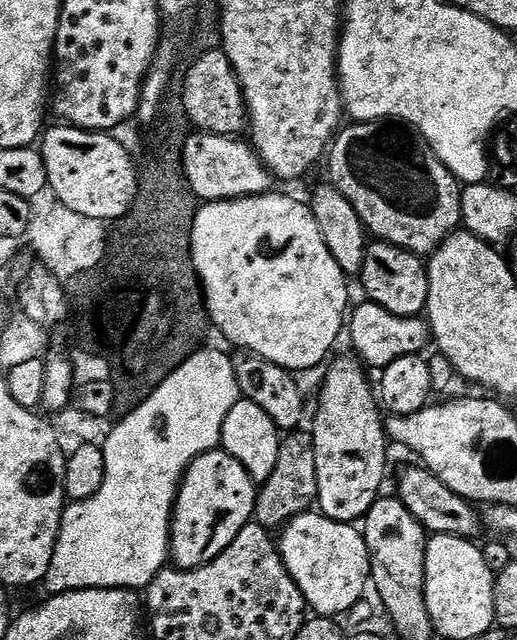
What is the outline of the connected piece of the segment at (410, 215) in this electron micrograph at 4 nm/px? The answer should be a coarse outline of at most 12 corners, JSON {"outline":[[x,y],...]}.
{"outline":[[389,119],[329,145],[329,183],[371,237],[433,252],[460,182]]}

